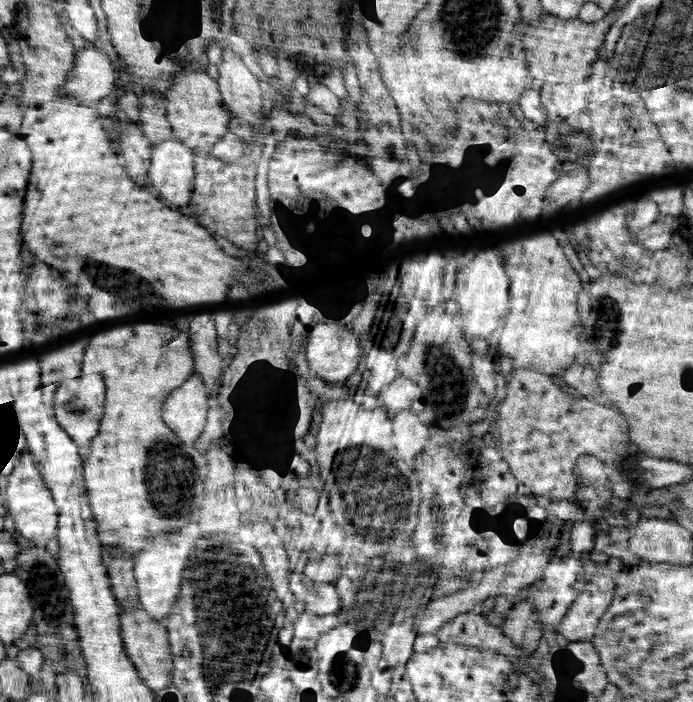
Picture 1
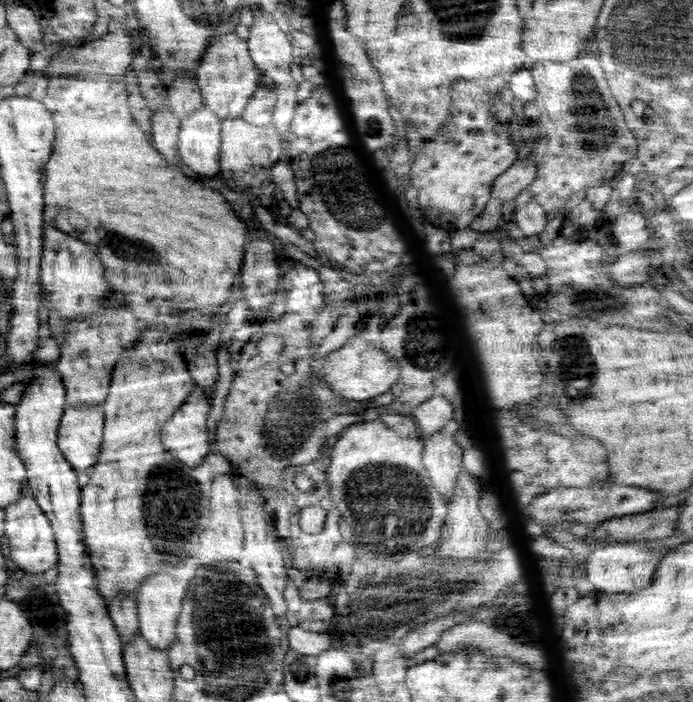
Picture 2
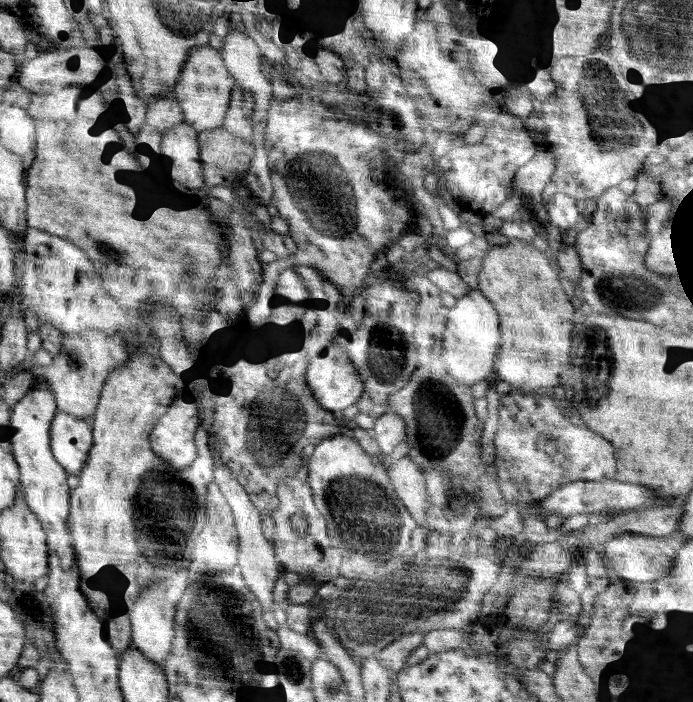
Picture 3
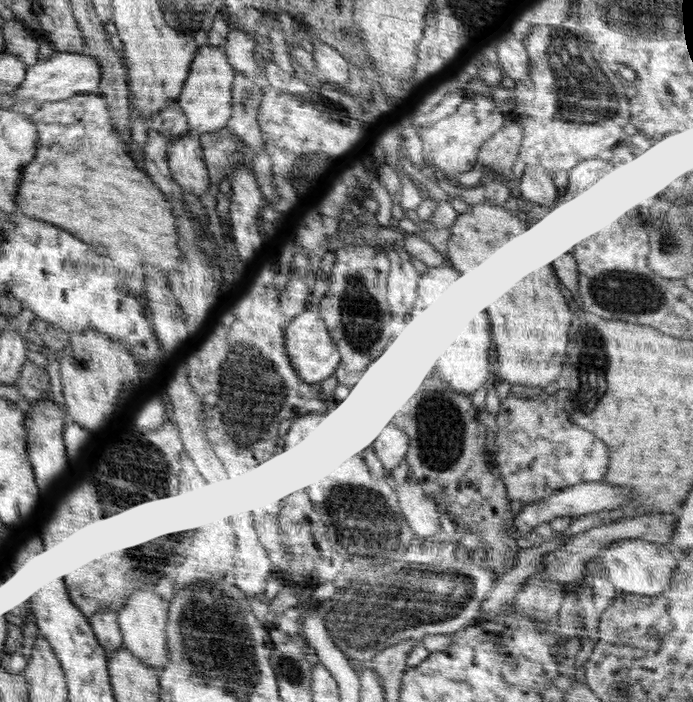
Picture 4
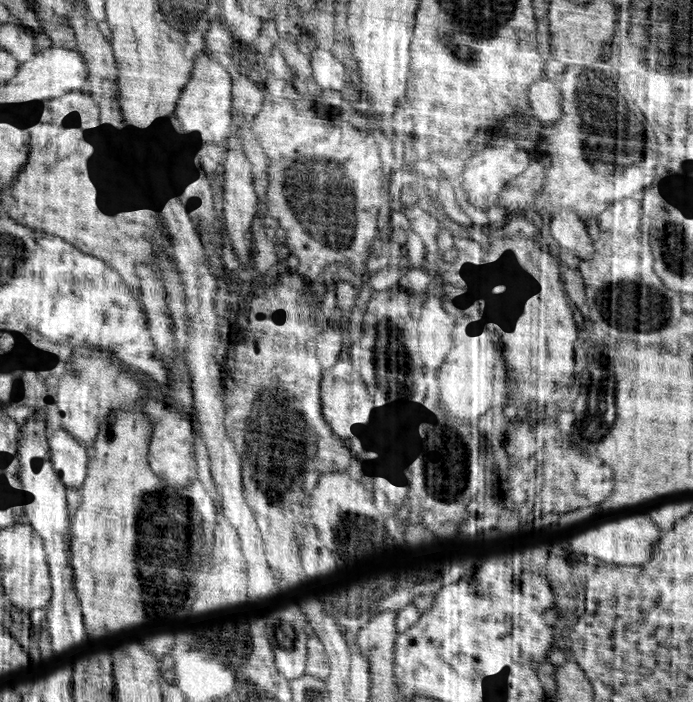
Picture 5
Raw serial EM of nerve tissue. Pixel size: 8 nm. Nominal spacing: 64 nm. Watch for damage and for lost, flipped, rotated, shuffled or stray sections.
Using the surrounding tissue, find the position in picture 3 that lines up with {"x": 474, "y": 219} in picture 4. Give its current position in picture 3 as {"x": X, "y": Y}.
{"x": 501, "y": 250}

